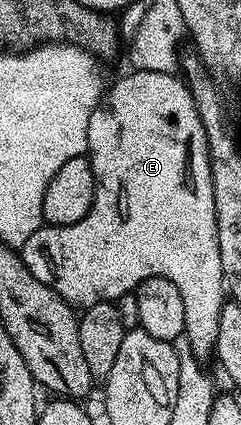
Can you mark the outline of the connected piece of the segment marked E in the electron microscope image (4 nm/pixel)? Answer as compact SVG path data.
M139 69L137 71L130 71L127 77L122 77L114 86L105 90L104 96L98 105L92 111L92 119L88 119L88 143L86 144L88 150L88 156L90 159L90 166L94 172L94 202L92 207L88 211L88 215L84 215L84 219L80 219L76 223L71 225L52 225L49 227L43 227L38 229L29 239L20 246L20 256L23 263L28 267L28 271L36 279L40 279L40 283L44 283L49 289L55 289L64 300L70 304L71 307L85 307L88 305L95 305L101 301L117 302L121 298L127 296L128 291L137 289L138 284L144 279L152 279L153 277L163 277L168 279L168 283L173 283L176 287L176 291L180 291L180 299L184 299L184 327L186 328L184 334L185 344L190 346L190 350L193 351L195 357L199 359L209 358L214 352L214 344L216 343L216 330L219 322L220 311L224 304L224 282L222 280L222 268L220 267L220 243L218 242L218 232L216 231L216 209L214 203L214 192L212 191L212 175L210 174L210 152L208 151L208 143L206 142L206 132L202 126L202 120L200 115L196 111L196 103L192 99L190 89L187 87L185 80L181 76L174 73L157 73L156 71L144 71Z

